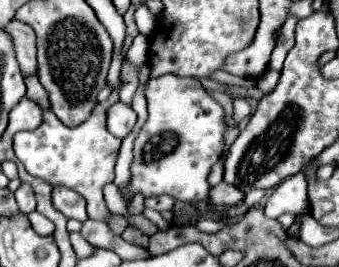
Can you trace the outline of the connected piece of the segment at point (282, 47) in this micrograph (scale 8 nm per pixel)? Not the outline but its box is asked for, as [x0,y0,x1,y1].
[269,18,297,70]

